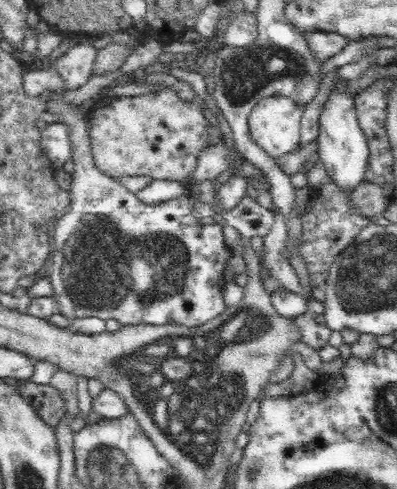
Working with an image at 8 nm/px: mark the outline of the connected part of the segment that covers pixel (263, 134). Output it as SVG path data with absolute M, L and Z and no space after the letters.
M273 96L261 99L249 114L248 127L250 137L259 149L263 149L271 158L281 158L298 148L300 142L300 122L305 106L297 104L293 99Z

